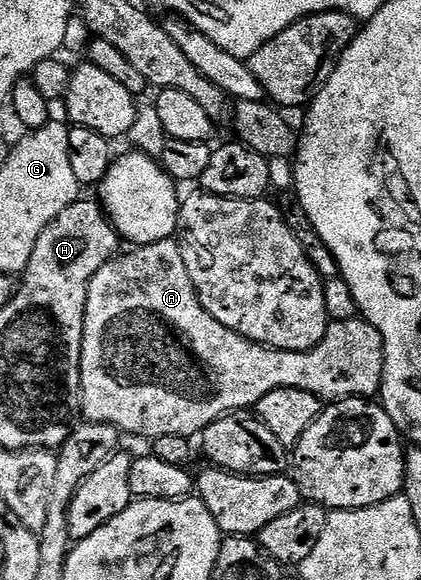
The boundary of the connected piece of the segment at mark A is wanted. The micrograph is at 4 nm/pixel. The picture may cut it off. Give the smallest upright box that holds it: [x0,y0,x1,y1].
[82,239,384,439]

